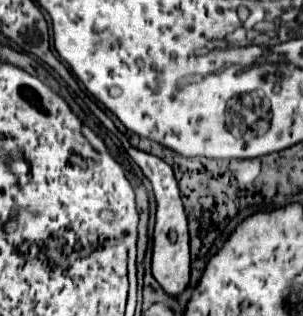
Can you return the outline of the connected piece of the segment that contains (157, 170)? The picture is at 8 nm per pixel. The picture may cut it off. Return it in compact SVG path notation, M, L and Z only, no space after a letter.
M106 113L103 124L105 124L105 128L119 138L123 148L129 152L129 156L135 160L135 164L143 170L143 174L149 178L149 182L153 186L153 192L155 192L155 198L157 198L157 224L155 224L155 246L153 246L153 264L151 264L151 268L153 268L153 276L161 284L161 288L169 296L177 298L189 286L189 280L191 280L191 256L189 256L187 216L185 216L185 210L183 210L183 204L181 204L181 198L179 198L179 186L177 186L177 180L173 176L173 170L161 158L133 148L129 144L128 138L123 136Z

